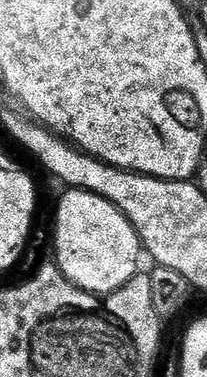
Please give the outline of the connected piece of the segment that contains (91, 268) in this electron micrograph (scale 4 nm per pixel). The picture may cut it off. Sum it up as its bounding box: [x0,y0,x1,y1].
[55,190,142,298]

